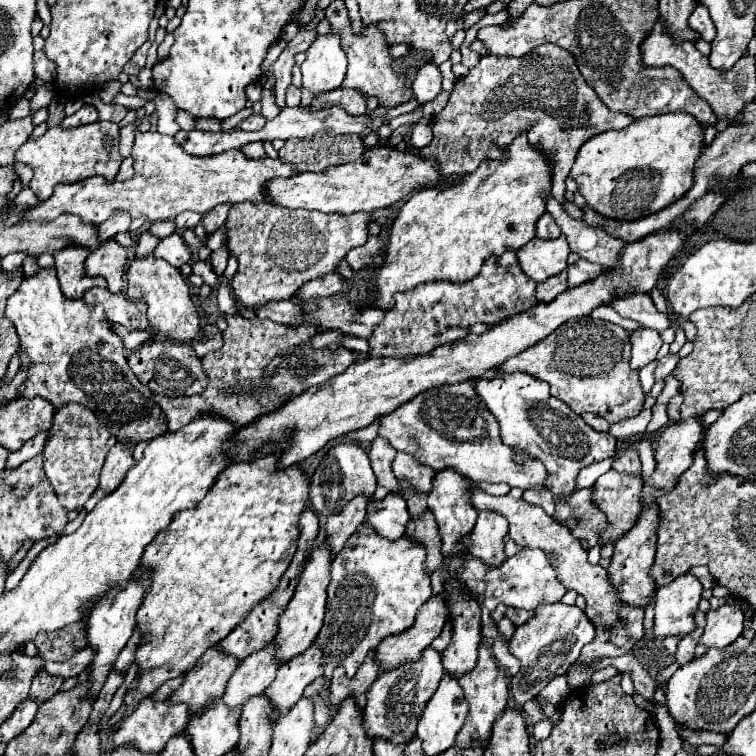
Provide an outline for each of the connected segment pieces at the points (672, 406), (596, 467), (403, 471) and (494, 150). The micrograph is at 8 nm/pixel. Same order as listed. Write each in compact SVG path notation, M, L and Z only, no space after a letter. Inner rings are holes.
M680 393L675 395L669 401L668 406L667 406L667 413L671 421L676 422L681 419L680 418L680 407L681 407L682 402L683 402L683 397Z
M613 458L583 468L583 472L579 472L579 484L577 484L577 486L579 486L579 488L583 488L583 486L589 486L589 488L591 488L593 482L595 482L601 474L605 474L605 472L611 468L611 462L613 462Z
M397 452L393 460L393 474L401 482L401 486L405 486L405 490L413 488L415 492L423 492L423 494L429 494L433 490L435 470L417 462L417 458L411 454Z
M543 44L521 58L511 56L483 56L481 62L471 68L469 76L459 78L451 90L447 106L433 120L433 140L421 148L423 158L439 162L443 176L469 174L485 158L503 160L503 146L507 146L523 124L533 124L529 130L529 142L543 150L553 162L553 190L551 194L559 204L565 202L565 178L577 158L579 148L593 136L607 130L627 128L635 118L607 110L597 98L595 90L581 76L571 52L561 50L555 44ZM589 110L589 124L583 128L563 128L569 116Z

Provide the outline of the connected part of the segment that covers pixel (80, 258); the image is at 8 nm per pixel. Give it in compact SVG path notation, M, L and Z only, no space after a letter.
M67 246L67 250L55 252L55 268L57 278L61 282L61 292L67 298L81 298L91 286L103 286L103 284L91 284L91 276L85 274L85 258L89 250L83 250L83 246Z

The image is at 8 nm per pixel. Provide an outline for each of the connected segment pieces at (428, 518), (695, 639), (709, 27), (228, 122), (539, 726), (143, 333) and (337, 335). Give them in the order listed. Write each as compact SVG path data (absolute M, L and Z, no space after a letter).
M429 510L419 518L419 520L411 520L407 524L407 538L411 538L411 542L421 542L421 546L425 546L427 550L427 576L431 576L435 572L435 568L441 566L443 556L441 556L441 536L439 536L439 528L435 518L429 514Z
M697 628L697 630L693 630L691 634L687 634L687 636L685 636L685 638L679 642L679 646L677 646L677 652L675 652L675 658L677 658L677 662L679 662L681 666L693 660L695 646L699 644L699 638L701 638L701 634L703 634L703 630L701 630L701 628Z
M699 4L699 6L693 10L693 14L691 14L691 18L689 18L689 26L691 26L695 32L699 32L701 38L707 40L707 42L711 42L711 40L715 38L715 24L711 22L711 16L709 16L709 12L707 12L707 8L705 8L703 4Z
M251 107L244 108L241 112L221 121L221 131L228 132L236 128L245 118L253 113Z
M549 717L545 720L541 720L533 726L532 735L534 736L537 742L543 741L549 737L552 731L552 722Z
M115 326L115 332L117 332L117 336L123 340L123 344L125 344L125 348L127 350L135 350L135 348L139 348L143 342L147 342L147 340L153 340L155 338L155 334L153 332L149 332L149 330L139 330L139 332L131 332L131 330L127 330L125 326Z
M325 330L325 332L317 332L307 344L311 346L311 348L327 348L327 350L337 350L339 346L343 346L341 344L341 340L343 340L343 332L341 330Z

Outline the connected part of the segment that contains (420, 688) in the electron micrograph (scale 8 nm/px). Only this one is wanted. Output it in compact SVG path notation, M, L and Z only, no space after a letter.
M427 648L417 662L407 662L407 666L399 666L397 670L383 672L367 692L367 706L363 710L363 724L365 734L369 738L383 738L393 744L409 744L415 736L417 722L431 700L431 694L437 690L443 678L441 654L433 648Z

